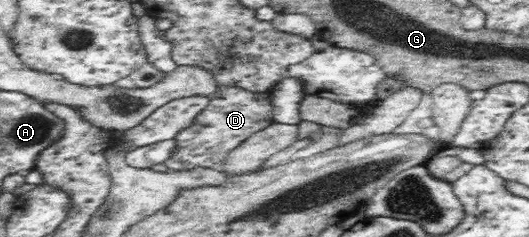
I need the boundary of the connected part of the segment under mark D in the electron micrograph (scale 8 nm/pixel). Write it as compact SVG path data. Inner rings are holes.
M218 85L211 95L210 103L195 115L189 126L177 132L174 137L176 140L174 152L163 164L173 171L198 166L210 169L219 167L227 156L255 134L255 131L274 123L273 109L271 94L268 92L252 92L242 86Z

